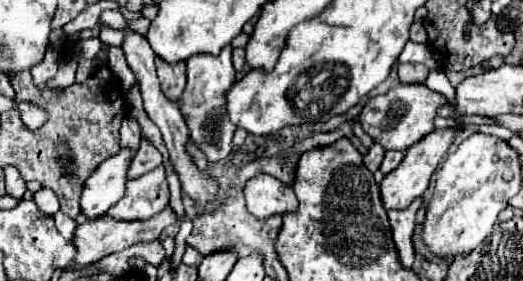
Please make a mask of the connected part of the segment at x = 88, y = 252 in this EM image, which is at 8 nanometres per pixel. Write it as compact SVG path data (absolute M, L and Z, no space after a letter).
M168 205L162 213L146 219L146 221L118 221L110 215L102 215L94 221L88 221L84 225L78 225L76 233L74 233L74 245L78 249L78 255L74 259L74 265L88 265L88 263L94 263L98 259L102 259L104 255L110 255L110 253L116 253L116 251L122 251L122 249L128 249L140 241L156 241L160 237L160 233L168 227L168 225L174 225L178 221L178 215L176 211Z

